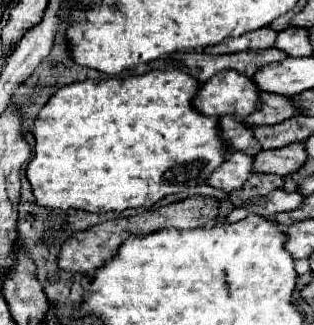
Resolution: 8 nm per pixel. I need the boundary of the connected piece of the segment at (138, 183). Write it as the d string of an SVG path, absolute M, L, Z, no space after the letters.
M181 69L149 71L127 79L85 79L57 89L33 121L35 155L27 165L27 179L37 205L61 211L123 211L151 207L167 195L203 185L225 161L225 145L217 135L217 119L205 117L191 107L197 89L199 83Z

